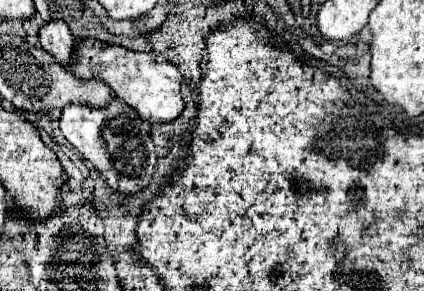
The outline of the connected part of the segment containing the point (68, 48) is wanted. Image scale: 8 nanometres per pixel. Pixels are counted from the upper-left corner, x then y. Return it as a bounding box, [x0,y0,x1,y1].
[39,21,75,69]

